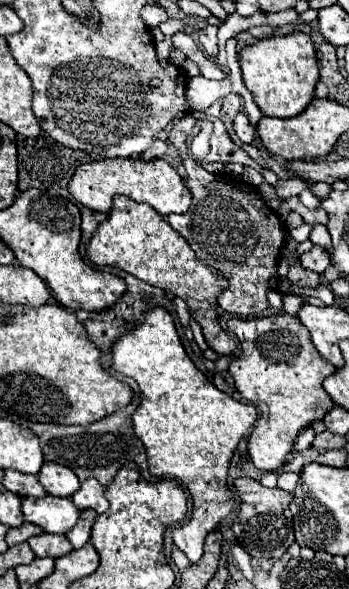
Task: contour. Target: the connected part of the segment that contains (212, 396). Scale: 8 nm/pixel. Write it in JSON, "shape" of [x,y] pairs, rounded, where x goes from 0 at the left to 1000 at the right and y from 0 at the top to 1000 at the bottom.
{"shape":[[[461,520],[421,526],[404,550],[324,581],[318,621],[381,642],[404,659],[404,686],[375,713],[387,740],[415,757],[427,805],[519,815],[547,835],[547,879],[490,907],[501,927],[547,954],[570,954],[587,910],[673,862],[673,849],[645,818],[656,781],[696,737],[736,713],[736,693],[656,676],[559,625],[519,587],[490,533]]]}

